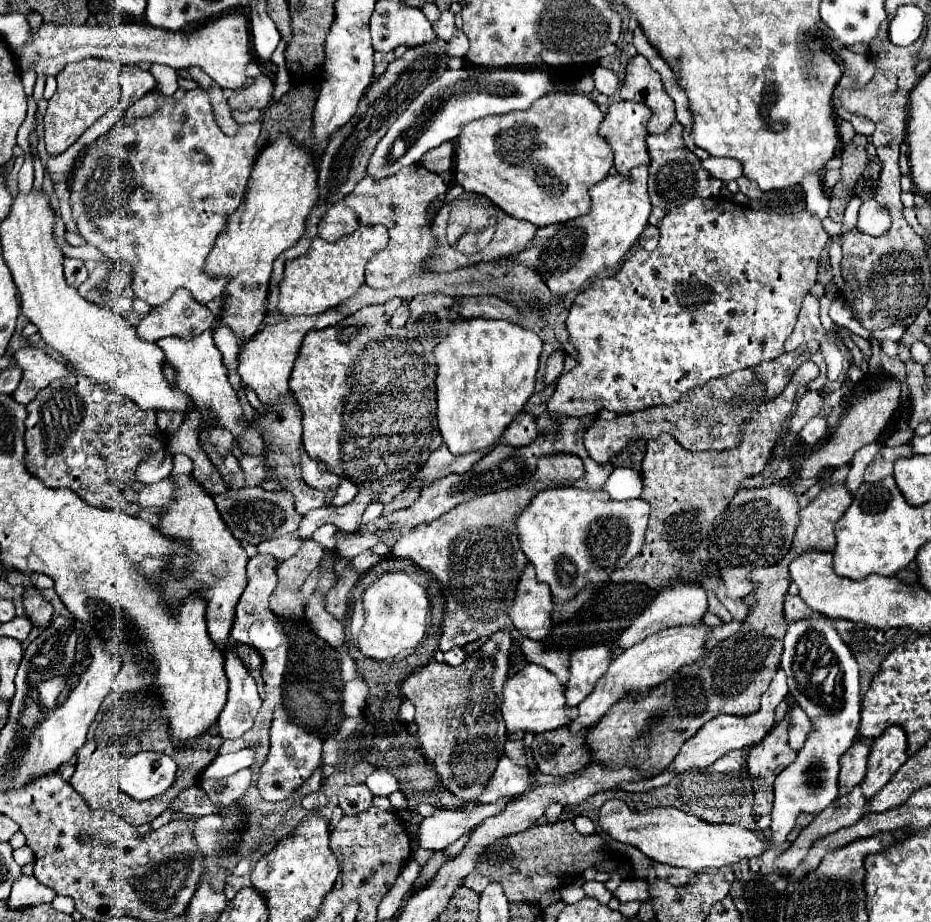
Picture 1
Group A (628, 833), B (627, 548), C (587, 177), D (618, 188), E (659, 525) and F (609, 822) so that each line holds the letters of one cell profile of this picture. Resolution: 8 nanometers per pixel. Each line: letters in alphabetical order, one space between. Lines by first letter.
A F
B
C
D
E

